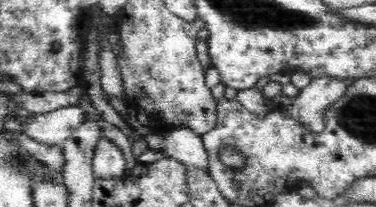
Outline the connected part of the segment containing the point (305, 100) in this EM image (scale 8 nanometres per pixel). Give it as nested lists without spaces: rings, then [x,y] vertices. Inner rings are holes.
[[[318,74],[312,77],[310,83],[302,88],[296,98],[280,94],[271,103],[281,106],[291,116],[300,118],[316,133],[322,132],[324,125],[320,121],[322,110],[336,102],[346,92],[347,86],[343,78],[331,74]]]

